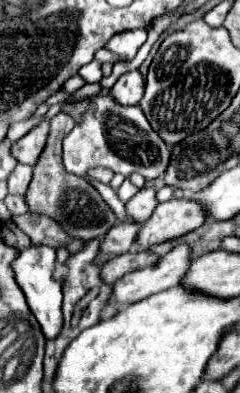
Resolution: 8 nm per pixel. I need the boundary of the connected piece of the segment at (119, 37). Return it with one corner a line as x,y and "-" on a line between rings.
145,28
125,30
121,34
115,34
105,48
119,54
119,56
125,56
127,60
131,60
137,54
137,50
143,46
145,40
147,40
147,30

